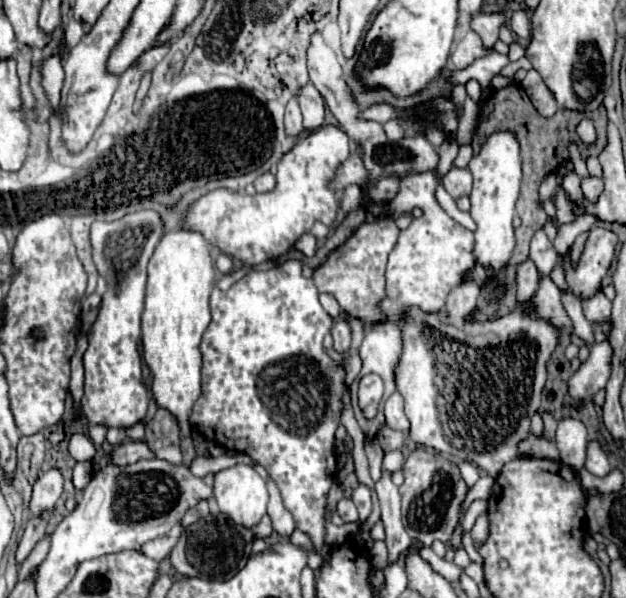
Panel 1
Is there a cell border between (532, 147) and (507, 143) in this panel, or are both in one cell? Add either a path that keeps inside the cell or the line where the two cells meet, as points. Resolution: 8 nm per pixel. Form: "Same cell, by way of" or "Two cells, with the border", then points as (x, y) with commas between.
Two cells, with the border (474, 155), (480, 152), (487, 138), (496, 131), (511, 131), (515, 134), (520, 142), (522, 157), (522, 187), (520, 187), (517, 206)

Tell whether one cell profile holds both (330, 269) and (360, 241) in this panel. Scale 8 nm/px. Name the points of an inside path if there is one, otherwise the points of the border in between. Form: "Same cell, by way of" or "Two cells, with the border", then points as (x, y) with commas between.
Same cell, by way of (354, 258)

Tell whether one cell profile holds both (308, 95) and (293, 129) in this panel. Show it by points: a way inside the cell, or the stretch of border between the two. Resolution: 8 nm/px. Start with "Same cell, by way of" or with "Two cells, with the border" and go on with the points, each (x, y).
Two cells, with the border (296, 97), (298, 98), (299, 106), (302, 112), (305, 133)

